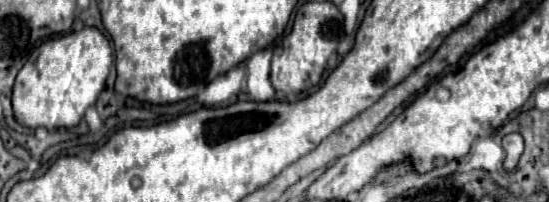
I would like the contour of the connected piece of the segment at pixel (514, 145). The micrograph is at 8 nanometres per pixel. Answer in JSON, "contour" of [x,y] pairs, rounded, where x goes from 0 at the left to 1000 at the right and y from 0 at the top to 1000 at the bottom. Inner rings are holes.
{"contour":[[[923,663],[916,673],[916,743],[923,762],[920,782],[920,842],[923,851],[934,851],[942,832],[942,802],[953,762],[953,673],[949,663]]]}

